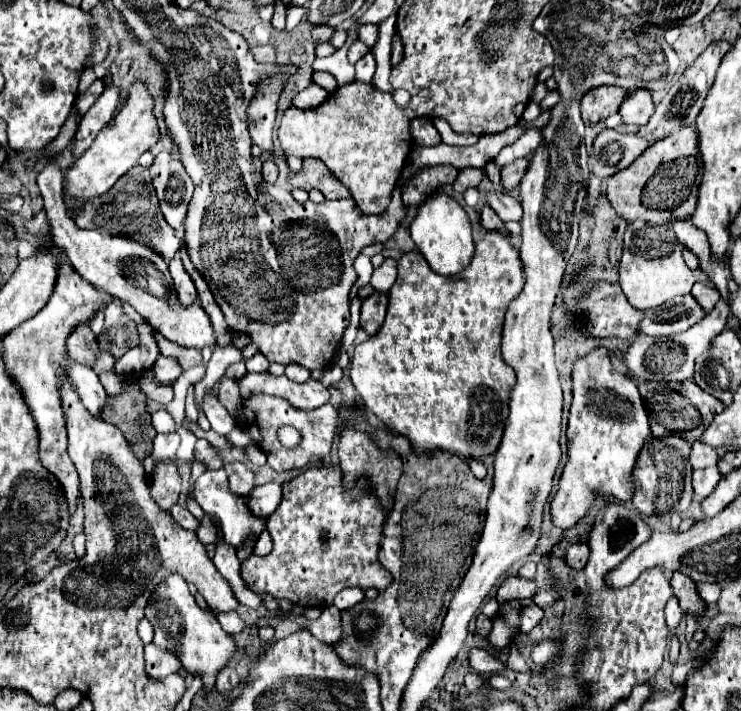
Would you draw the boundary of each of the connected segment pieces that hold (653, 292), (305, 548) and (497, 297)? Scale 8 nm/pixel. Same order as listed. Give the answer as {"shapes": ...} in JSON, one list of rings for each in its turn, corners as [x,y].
{"shapes":[[[[632,222],[624,234],[624,254],[620,262],[620,286],[628,302],[638,310],[656,308],[676,296],[690,294],[694,274],[682,258],[682,244],[668,226],[654,226],[648,222]]],[[[340,466],[310,468],[294,480],[282,484],[282,502],[268,518],[268,532],[274,548],[268,556],[252,554],[248,560],[244,560],[240,576],[254,594],[270,594],[276,600],[288,600],[300,608],[328,608],[332,606],[334,596],[348,586],[358,586],[362,590],[386,590],[394,580],[392,574],[378,562],[378,542],[384,518],[384,508],[380,508],[380,502],[372,500],[372,496],[344,496],[344,488],[340,486]]],[[[490,232],[482,242],[476,242],[476,254],[470,266],[454,282],[452,278],[432,272],[416,250],[400,258],[398,278],[390,288],[386,320],[374,336],[356,346],[350,362],[350,378],[362,396],[364,408],[390,432],[406,436],[414,454],[448,450],[482,460],[496,452],[514,386],[514,372],[500,352],[502,326],[506,308],[518,298],[522,286],[524,276],[518,250],[500,232]]]]}

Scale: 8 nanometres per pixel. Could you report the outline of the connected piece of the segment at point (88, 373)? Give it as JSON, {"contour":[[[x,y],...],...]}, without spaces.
{"contour":[[[70,364],[68,382],[72,384],[72,388],[76,388],[76,394],[80,396],[84,408],[92,416],[98,416],[106,404],[106,392],[104,392],[96,372],[82,364]]]}

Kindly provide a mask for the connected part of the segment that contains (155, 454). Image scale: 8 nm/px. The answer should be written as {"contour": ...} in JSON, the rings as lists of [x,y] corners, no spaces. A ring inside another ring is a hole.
{"contour":[[[158,434],[154,438],[154,448],[152,448],[152,460],[154,462],[168,462],[176,458],[176,450],[180,444],[178,434]]]}

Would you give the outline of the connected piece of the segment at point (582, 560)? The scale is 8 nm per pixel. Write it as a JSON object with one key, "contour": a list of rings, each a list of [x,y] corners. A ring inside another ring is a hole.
{"contour":[[[574,542],[572,548],[568,548],[566,552],[568,552],[568,556],[566,556],[568,562],[566,562],[566,564],[570,564],[570,567],[579,571],[584,568],[584,564],[586,564],[586,560],[588,560],[590,548],[588,548],[586,544],[582,544],[582,542]]]}

